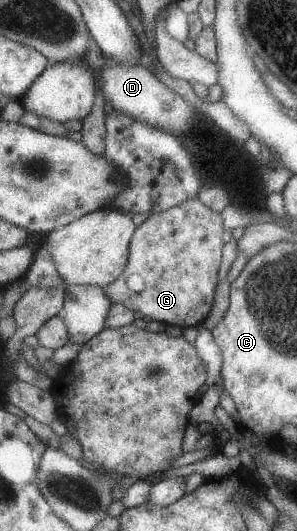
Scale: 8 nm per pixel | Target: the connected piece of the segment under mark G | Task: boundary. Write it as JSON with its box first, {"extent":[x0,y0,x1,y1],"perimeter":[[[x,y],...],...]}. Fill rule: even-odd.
{"extent":[104,197,224,330],"perimeter":[[[198,197],[177,204],[164,212],[152,214],[133,233],[123,274],[115,282],[104,286],[104,291],[113,303],[124,304],[134,312],[137,310],[144,316],[150,316],[153,321],[181,327],[182,330],[186,327],[199,327],[213,308],[216,287],[220,281],[218,272],[224,246],[222,242],[224,230],[221,212],[211,210]],[[135,273],[141,276],[141,290],[137,292],[126,285],[127,277]]]}

